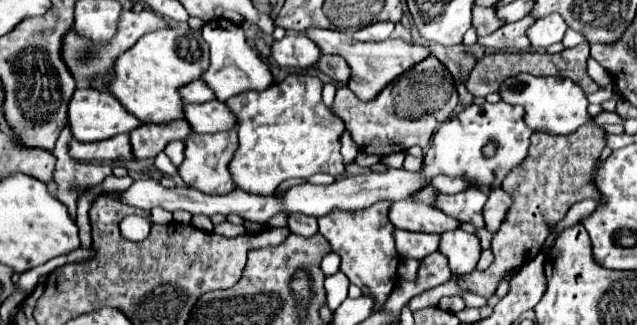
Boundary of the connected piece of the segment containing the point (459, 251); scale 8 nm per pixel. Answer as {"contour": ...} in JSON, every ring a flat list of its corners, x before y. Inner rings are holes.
{"contour":[[461,229,445,231,441,235,439,251,449,259,449,267,453,271,453,275,471,273,479,261,479,255,481,255,477,235,465,233]]}

